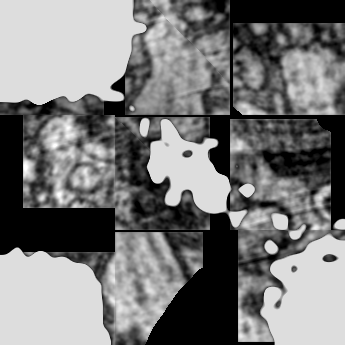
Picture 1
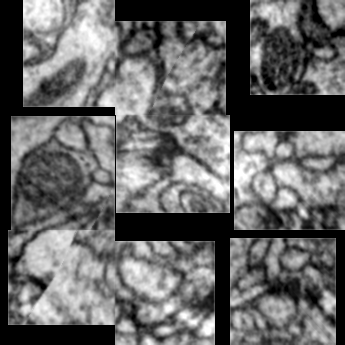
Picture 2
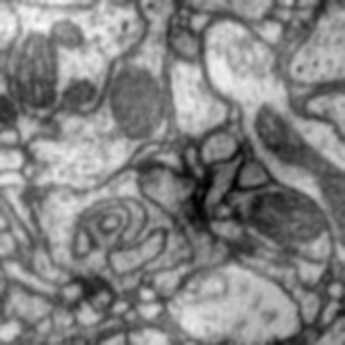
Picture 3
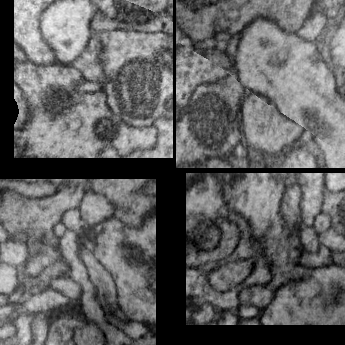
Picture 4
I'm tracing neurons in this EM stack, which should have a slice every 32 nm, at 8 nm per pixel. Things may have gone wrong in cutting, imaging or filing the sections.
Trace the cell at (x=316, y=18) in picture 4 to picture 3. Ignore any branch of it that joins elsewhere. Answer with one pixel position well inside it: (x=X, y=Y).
(x=272, y=33)

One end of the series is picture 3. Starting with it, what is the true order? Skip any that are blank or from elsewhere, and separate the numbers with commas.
3, 2, 4, 1

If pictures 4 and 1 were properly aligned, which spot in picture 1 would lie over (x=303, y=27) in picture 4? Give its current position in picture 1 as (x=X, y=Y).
(x=192, y=4)

